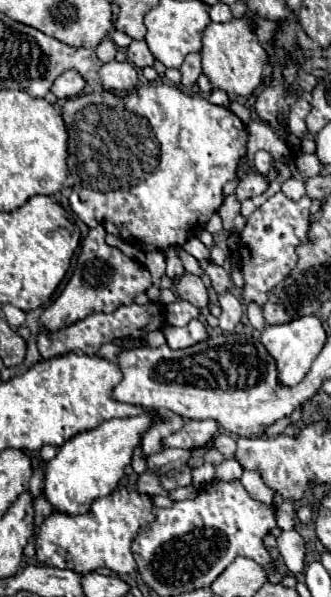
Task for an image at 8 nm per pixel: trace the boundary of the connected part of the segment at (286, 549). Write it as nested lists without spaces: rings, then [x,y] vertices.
[[[281,531],[277,537],[277,549],[285,559],[287,569],[297,575],[303,573],[303,559],[305,559],[305,541],[297,531]]]

